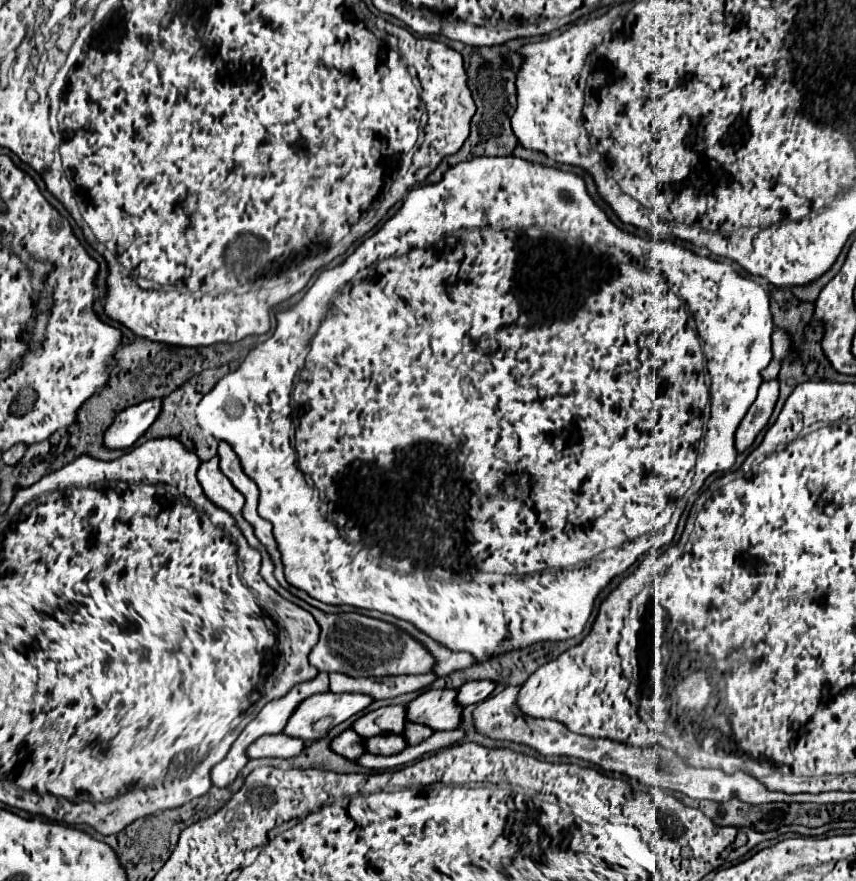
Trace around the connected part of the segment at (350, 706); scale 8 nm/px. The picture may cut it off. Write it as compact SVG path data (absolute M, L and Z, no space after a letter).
M315 693L313 697L307 697L297 705L297 709L291 713L283 733L289 737L295 735L307 735L299 739L317 739L313 731L313 723L321 717L331 717L333 725L349 719L357 711L365 709L369 703L373 703L371 697L365 697L361 693Z

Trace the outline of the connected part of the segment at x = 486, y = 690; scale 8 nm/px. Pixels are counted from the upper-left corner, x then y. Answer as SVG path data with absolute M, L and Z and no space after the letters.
M469 681L457 689L457 705L473 705L481 703L495 689L493 681Z

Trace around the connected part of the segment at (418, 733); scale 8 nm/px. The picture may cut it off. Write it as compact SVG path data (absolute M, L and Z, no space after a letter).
M405 723L405 733L403 733L403 737L405 737L405 741L409 743L409 745L417 745L417 743L421 743L423 739L427 739L427 737L431 737L433 735L433 729L429 729L429 727L425 727L425 725L419 725L419 723Z

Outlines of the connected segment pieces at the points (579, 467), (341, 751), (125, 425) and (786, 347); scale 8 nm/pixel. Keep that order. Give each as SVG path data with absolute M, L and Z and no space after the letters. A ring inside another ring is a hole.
M513 155L511 157L479 157L479 159L471 159L471 161L457 163L435 185L425 185L425 187L417 187L417 189L409 191L403 207L377 233L373 233L369 239L365 239L355 249L355 253L347 257L345 263L341 263L341 265L337 265L333 269L325 269L317 277L317 281L313 283L313 287L305 293L305 297L297 305L293 305L287 311L277 313L277 329L275 329L273 337L267 339L265 343L257 345L245 357L245 361L239 365L239 369L235 369L233 373L227 373L223 379L217 381L217 385L201 399L201 403L197 407L197 421L217 441L227 441L231 445L231 449L237 453L237 457L241 461L241 467L243 467L245 475L251 477L257 483L259 493L261 493L261 497L259 497L259 515L273 525L273 535L275 535L275 541L277 541L279 551L281 551L281 559L283 559L283 565L285 565L285 579L287 579L289 585L305 591L307 595L311 595L317 601L329 603L329 605L351 605L351 607L361 607L361 609L375 609L375 611L393 615L397 619L405 619L411 625L415 625L421 633L425 633L433 641L441 643L443 647L447 647L447 649L451 649L455 653L457 651L465 651L465 653L469 653L475 659L475 663L483 663L489 657L497 657L497 655L505 655L509 651L525 649L525 647L529 647L529 645L533 645L537 641L565 641L565 639L577 637L585 629L585 623L587 623L587 619L589 619L589 615L593 611L595 597L599 595L601 589L605 589L605 585L615 575L625 573L641 555L646 554L651 549L657 551L671 544L679 519L688 501L683 495L691 487L691 479L693 479L692 486L702 487L705 480L711 474L717 471L727 472L733 467L733 463L735 463L735 457L737 457L737 451L735 451L735 429L741 423L741 419L745 417L745 413L751 407L751 403L755 401L757 389L759 389L759 385L763 381L761 379L761 371L771 361L771 333L773 333L773 329L775 329L775 325L771 321L771 311L769 311L769 293L759 283L755 283L753 279L741 277L733 269L731 263L727 263L727 261L713 261L709 257L699 257L699 255L691 253L689 249L683 249L683 247L679 247L679 245L675 245L671 241L649 241L649 239L631 235L627 231L621 231L619 227L615 227L607 219L607 215L603 213L603 209L589 197L589 193L585 191L583 179L577 177L577 175L573 175L573 173L565 173L565 171L559 171L559 169L553 169L553 167L539 167L539 165L533 165L533 163L523 161L519 157L513 157ZM685 305L689 307L689 313L691 313L691 317L697 323L697 333L687 327L687 311L685 311ZM703 357L707 359L707 371L711 375L711 389L709 389L709 393L705 393L705 361L703 361ZM301 368L303 368L303 371L299 375L299 383L293 387L297 369ZM707 399L711 399L711 415L709 415L709 423L707 423L705 445L703 445L703 449L699 449L699 457L697 457L697 447L699 447L699 441L703 437L703 425L705 425L705 419L703 417L705 417ZM365 465L377 465L379 477L373 477L373 473L369 469L365 469ZM301 471L313 479L313 483L315 483L317 489L313 489L313 487L307 485L307 481L305 481L305 477L303 477ZM317 491L321 493L321 501L325 501L327 507L331 507L329 513L335 517L335 521L339 525L357 526L348 530L337 529L337 525L333 525L333 521L327 521L327 509L321 507L321 501L317 497Z
M347 729L343 731L341 735L337 735L331 743L329 743L331 751L349 759L349 761L355 761L359 755L365 753L363 749L363 739L353 731L353 729Z
M149 399L129 409L123 409L117 415L117 421L113 421L113 425L107 429L105 445L109 445L109 449L131 447L157 419L159 409L161 409L161 399Z
M775 329L775 333L773 333L773 357L783 361L785 357L789 357L789 351L791 351L789 333L785 333L783 329Z

